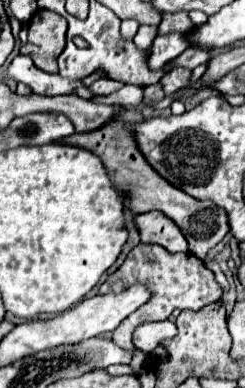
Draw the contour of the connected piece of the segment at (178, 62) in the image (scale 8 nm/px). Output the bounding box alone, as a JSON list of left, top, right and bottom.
[168,48,210,70]

